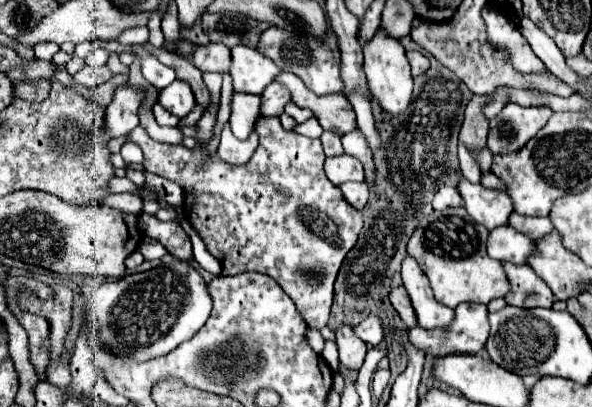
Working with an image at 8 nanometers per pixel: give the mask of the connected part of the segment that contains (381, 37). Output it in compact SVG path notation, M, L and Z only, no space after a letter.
M379 29L375 37L363 47L363 55L365 55L365 75L367 75L371 97L381 105L385 113L393 117L401 115L409 107L411 93L413 93L413 77L411 77L409 61L405 57L405 49L397 39L385 35L383 29Z

